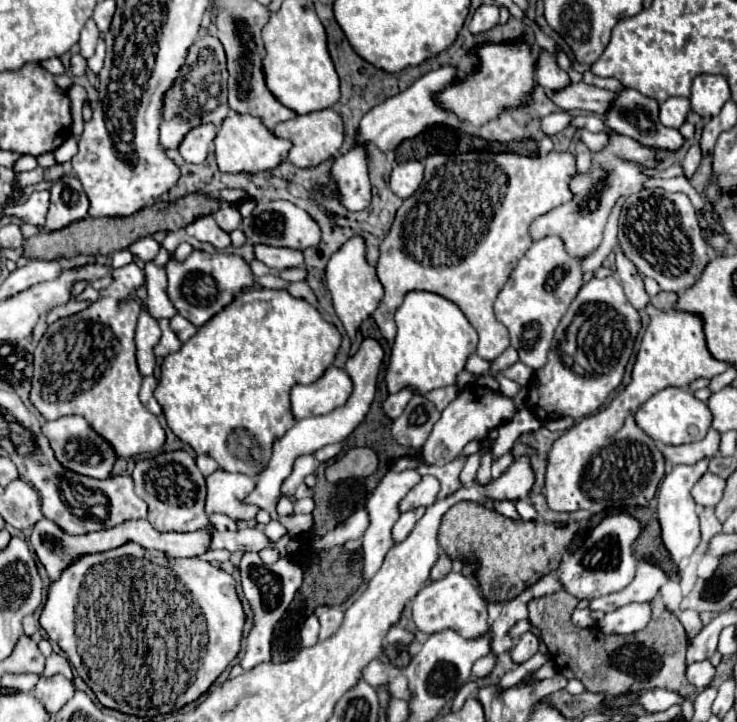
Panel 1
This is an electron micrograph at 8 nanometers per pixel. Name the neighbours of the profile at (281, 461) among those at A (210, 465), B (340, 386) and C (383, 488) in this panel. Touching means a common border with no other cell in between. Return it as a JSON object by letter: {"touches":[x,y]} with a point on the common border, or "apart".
{"A":"apart","B":{"touches":[335,407]},"C":"apart"}

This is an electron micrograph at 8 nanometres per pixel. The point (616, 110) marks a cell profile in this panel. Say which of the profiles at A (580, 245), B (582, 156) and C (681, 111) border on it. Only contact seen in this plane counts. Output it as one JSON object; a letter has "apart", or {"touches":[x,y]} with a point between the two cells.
{"A":{"touches":[638,141]},"B":"apart","C":{"touches":[662,122]}}

